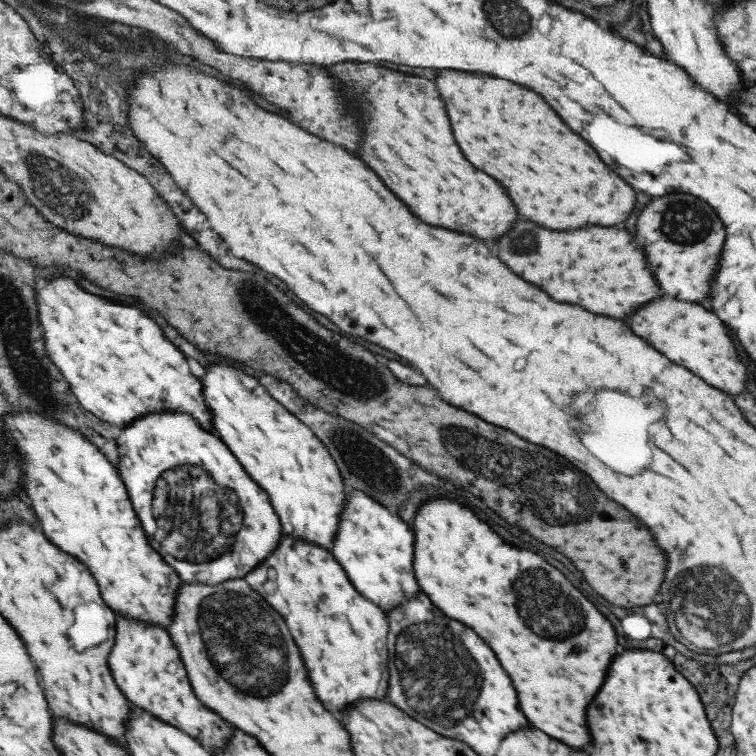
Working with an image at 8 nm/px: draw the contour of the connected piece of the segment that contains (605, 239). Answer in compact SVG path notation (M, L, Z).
M519 220L517 228L497 240L497 252L513 272L545 288L555 300L579 304L595 314L627 318L643 302L655 298L659 288L645 266L627 230L585 226L579 230L547 230L535 222Z

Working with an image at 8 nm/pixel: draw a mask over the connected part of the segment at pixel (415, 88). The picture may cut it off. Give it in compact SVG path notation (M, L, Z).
M337 63L329 67L329 76L341 80L340 90L349 96L349 104L359 110L363 116L365 128L365 144L361 144L361 158L405 200L421 220L433 226L457 228L457 232L473 234L479 238L497 240L503 236L517 220L517 208L509 198L507 190L489 174L475 168L461 152L455 142L449 114L445 110L445 102L441 100L433 79L407 76L403 72L395 72L389 68L381 68L371 64Z

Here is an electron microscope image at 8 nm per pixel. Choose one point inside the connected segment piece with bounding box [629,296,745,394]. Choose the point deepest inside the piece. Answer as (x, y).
(688, 334)

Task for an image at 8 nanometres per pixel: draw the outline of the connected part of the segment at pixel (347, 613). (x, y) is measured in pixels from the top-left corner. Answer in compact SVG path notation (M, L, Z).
M285 536L281 548L247 580L281 612L309 664L319 700L339 712L361 698L383 698L389 692L392 666L388 649L388 612L363 596L333 551Z

